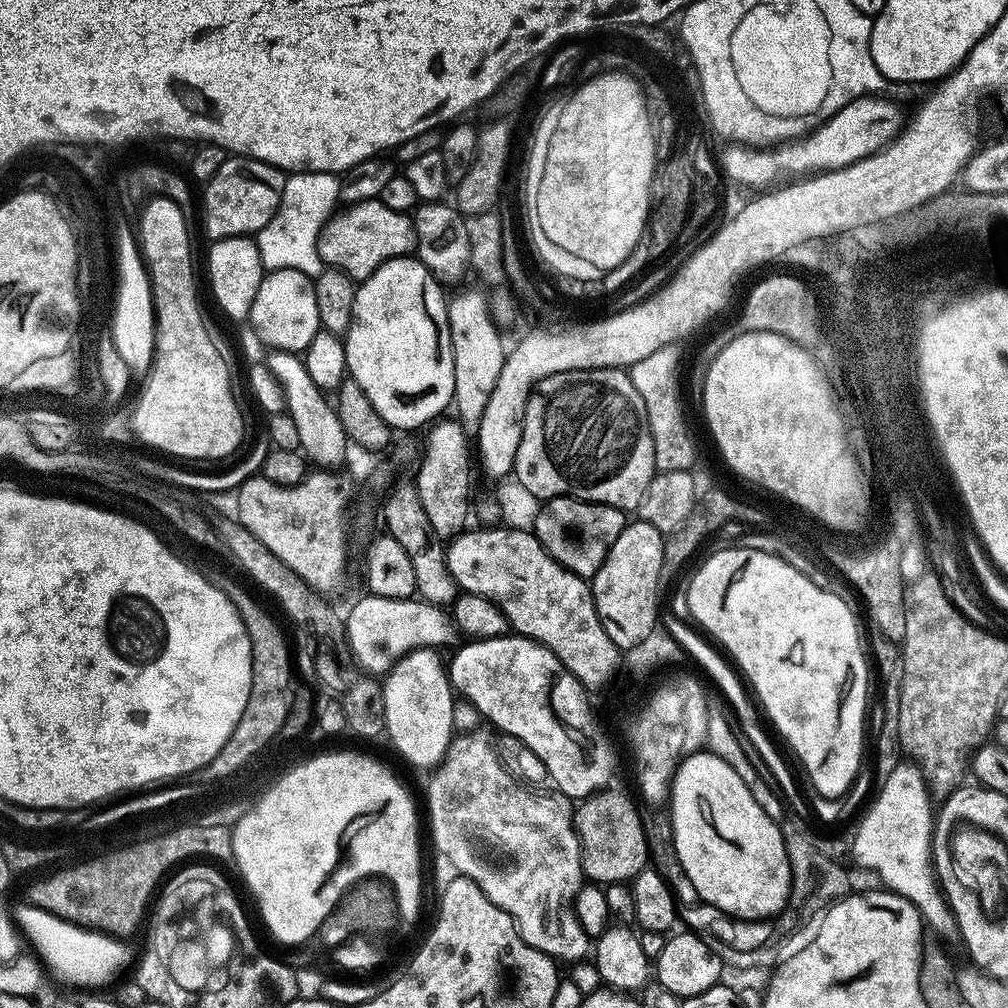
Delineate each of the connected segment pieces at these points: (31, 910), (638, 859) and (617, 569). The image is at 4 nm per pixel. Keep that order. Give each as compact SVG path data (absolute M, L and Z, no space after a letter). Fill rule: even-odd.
M27 902L21 904L11 909L11 919L21 935L28 938L35 955L59 983L64 982L72 986L104 986L122 970L135 963L136 954L126 945L121 945L117 937L71 924Z
M609 786L599 792L585 796L575 805L572 822L576 825L576 835L580 838L580 855L585 877L596 884L604 882L620 882L633 879L644 866L642 856L647 857L650 843L644 837L644 824L640 821L640 812L636 804L617 786Z
M636 518L625 523L590 577L593 602L604 623L606 634L620 650L638 646L657 628L656 611L660 608L660 571L664 568L665 537L650 522Z

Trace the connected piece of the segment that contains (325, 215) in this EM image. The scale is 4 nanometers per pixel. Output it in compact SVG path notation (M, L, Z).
M294 172L285 179L274 218L254 236L265 269L289 268L313 278L320 275L322 261L316 243L321 230L337 211L341 183L335 172Z

